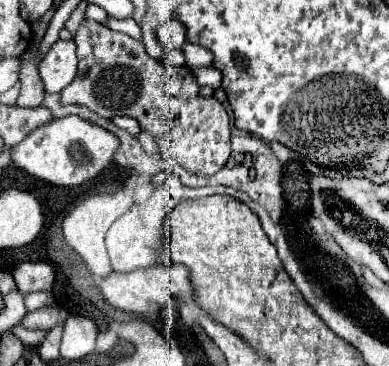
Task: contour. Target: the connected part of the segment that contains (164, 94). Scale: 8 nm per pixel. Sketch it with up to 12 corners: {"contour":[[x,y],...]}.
{"contour":[[82,21],[62,105],[134,117],[166,159],[210,177],[230,117],[126,33]]}

